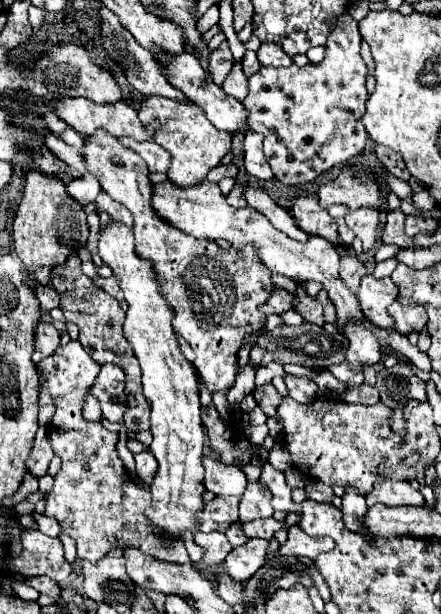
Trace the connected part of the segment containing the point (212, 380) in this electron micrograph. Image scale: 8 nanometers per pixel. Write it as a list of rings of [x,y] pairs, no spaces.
[[[97,130],[83,140],[81,156],[87,170],[99,178],[101,188],[133,214],[135,252],[143,260],[153,262],[159,276],[159,290],[175,310],[173,330],[183,336],[197,354],[193,366],[201,382],[211,392],[227,392],[237,376],[237,350],[243,338],[263,328],[265,314],[259,306],[275,288],[271,272],[259,262],[251,248],[237,254],[235,248],[219,248],[213,240],[191,238],[165,224],[151,208],[153,184],[147,178],[147,164],[105,130]]]

